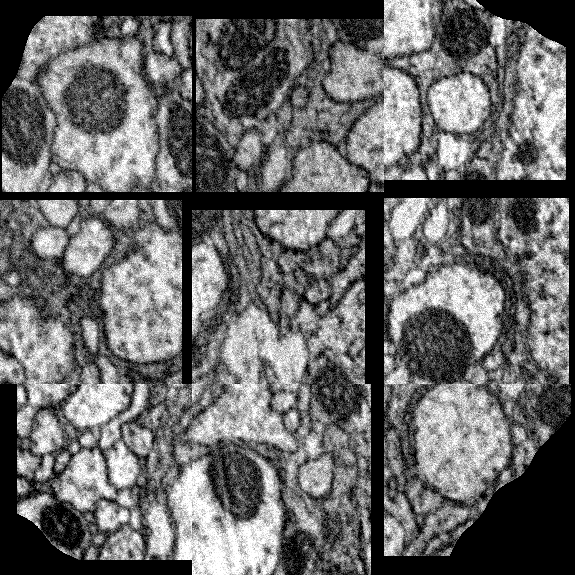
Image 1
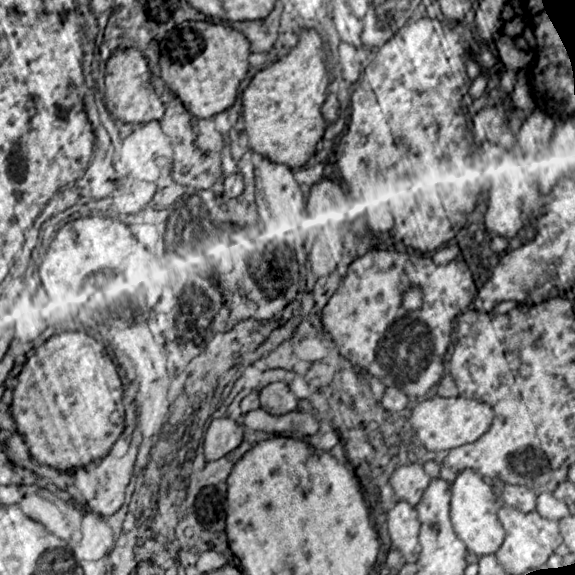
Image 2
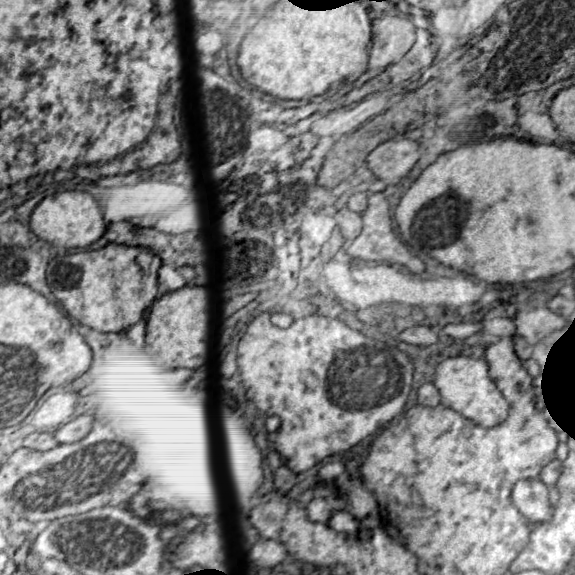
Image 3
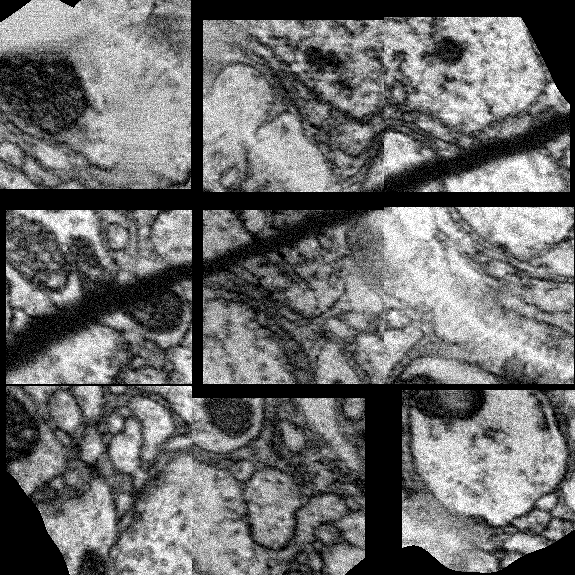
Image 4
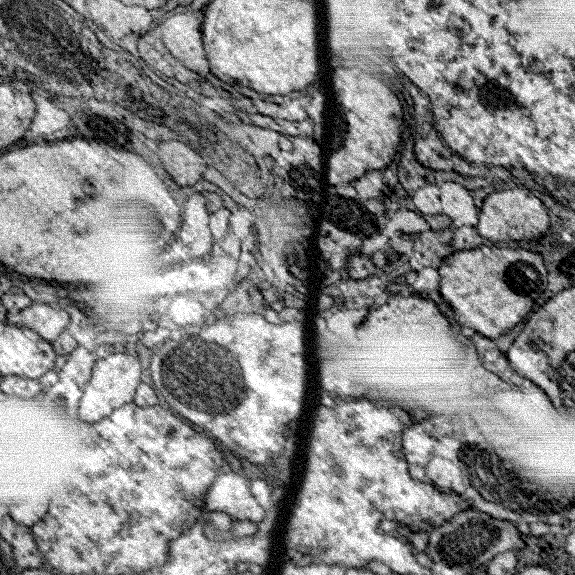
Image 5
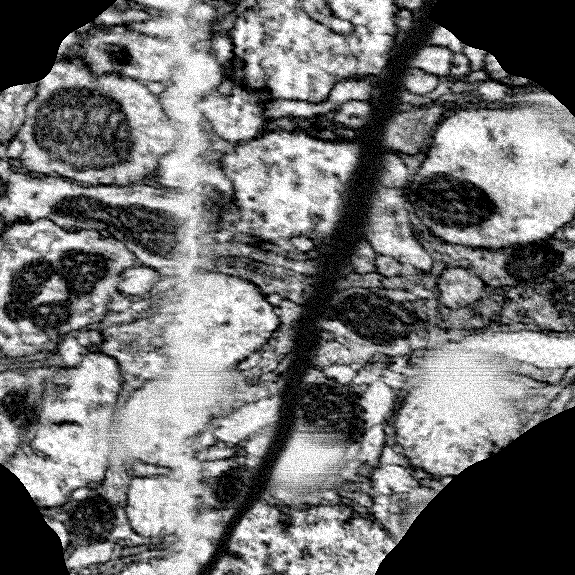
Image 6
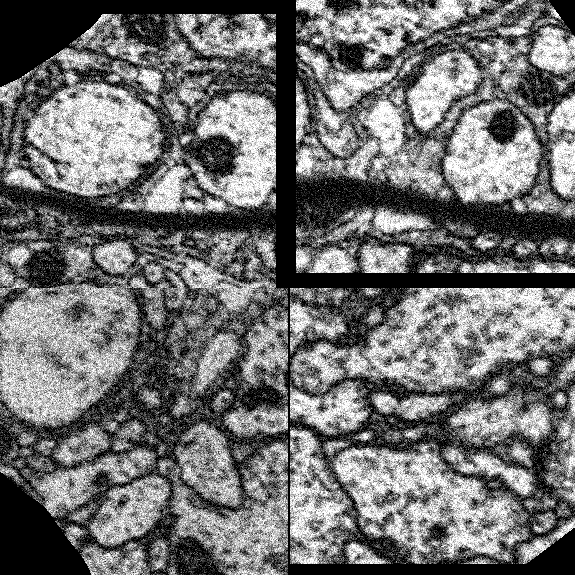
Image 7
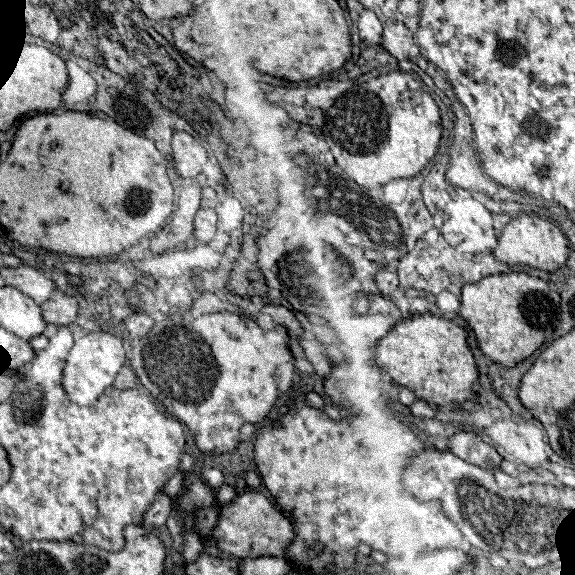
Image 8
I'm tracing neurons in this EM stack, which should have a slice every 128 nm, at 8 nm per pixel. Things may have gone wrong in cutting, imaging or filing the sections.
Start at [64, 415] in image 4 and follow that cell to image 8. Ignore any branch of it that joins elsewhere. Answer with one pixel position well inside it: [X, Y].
[260, 574]

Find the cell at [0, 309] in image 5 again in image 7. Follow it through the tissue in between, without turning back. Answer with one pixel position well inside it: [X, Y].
[43, 464]

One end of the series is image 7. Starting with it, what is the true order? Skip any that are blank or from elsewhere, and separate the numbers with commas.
7, 2, 8, 5, 3, 4, 1, 6

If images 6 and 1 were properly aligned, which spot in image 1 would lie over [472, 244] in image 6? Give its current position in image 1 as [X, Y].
[274, 499]

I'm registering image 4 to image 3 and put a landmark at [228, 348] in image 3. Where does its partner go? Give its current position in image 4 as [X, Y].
[214, 283]

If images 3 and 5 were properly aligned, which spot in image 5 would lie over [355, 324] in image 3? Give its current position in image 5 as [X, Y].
[208, 322]

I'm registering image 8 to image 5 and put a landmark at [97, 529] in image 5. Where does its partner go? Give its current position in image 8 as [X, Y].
[59, 503]

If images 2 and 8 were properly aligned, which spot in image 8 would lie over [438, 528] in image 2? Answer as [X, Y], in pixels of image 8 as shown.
[10, 308]

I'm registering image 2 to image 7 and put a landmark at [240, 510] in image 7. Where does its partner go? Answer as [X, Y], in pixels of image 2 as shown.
[503, 400]

